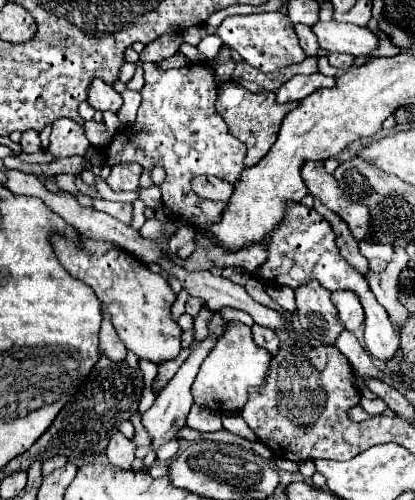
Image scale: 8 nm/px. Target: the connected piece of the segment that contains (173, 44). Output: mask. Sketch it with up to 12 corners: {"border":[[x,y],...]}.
{"border":[[180,33],[160,35],[140,53],[144,63],[160,63],[178,53]]}

